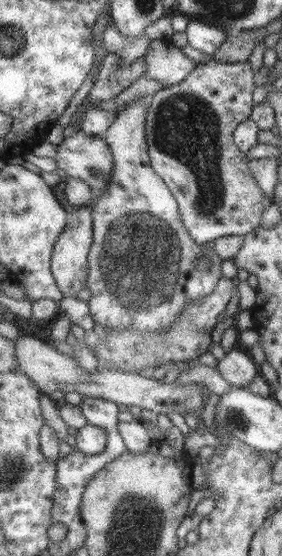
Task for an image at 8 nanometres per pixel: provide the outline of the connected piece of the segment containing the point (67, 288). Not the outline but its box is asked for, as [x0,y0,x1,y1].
[50,208,92,297]

